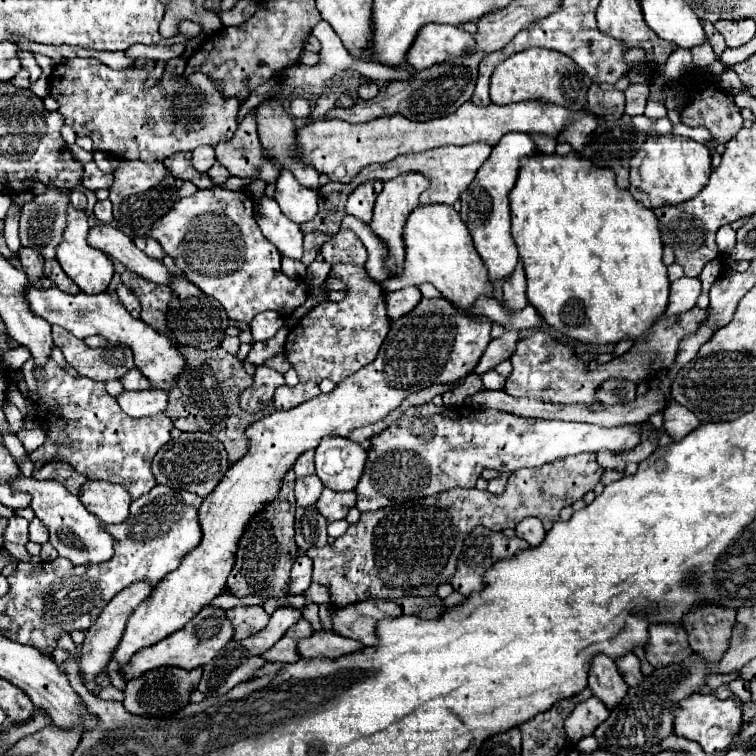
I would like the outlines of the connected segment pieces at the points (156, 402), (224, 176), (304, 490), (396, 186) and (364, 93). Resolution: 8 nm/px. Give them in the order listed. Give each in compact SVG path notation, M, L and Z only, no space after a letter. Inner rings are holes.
M138 390L138 392L122 392L118 398L120 408L132 416L132 418L142 418L142 416L152 416L158 412L164 412L166 408L166 394L162 390Z
M216 162L216 164L208 170L208 176L212 178L212 182L214 182L216 186L220 186L220 184L224 184L224 182L228 180L228 176L230 176L230 174L228 174L228 170L226 170L220 162Z
M316 474L296 478L296 504L298 506L312 506L320 498L322 490L324 490L324 486Z
M404 172L388 182L384 182L384 190L378 194L374 204L372 228L392 244L392 252L400 256L400 264L404 262L404 242L402 228L408 212L418 204L418 196L428 188L430 180L422 172Z
M364 82L364 84L358 88L358 96L364 98L364 100L376 98L378 92L380 92L380 88L378 88L378 84L374 84L374 82Z

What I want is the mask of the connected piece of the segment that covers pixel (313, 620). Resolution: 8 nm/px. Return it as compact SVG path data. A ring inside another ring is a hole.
M306 601L302 616L306 618L311 624L314 631L322 631L321 620L318 615L319 606L315 603Z

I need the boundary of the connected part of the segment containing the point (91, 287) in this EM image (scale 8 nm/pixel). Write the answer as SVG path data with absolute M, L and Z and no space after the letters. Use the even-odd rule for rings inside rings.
M68 206L66 210L66 228L62 232L62 242L56 246L56 260L60 262L62 270L80 286L82 292L86 294L100 294L108 288L110 280L112 280L112 274L114 274L114 266L112 266L112 260L98 248L92 248L88 244L88 230L90 230L90 224L88 224L88 218L84 212L80 210L74 210L72 206Z

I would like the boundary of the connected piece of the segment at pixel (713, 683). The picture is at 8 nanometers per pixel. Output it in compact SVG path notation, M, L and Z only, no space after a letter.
M739 671L730 673L730 674L723 674L723 675L716 675L711 674L706 679L706 684L713 690L718 688L719 686L723 684L729 684L731 681L736 680L739 678Z

